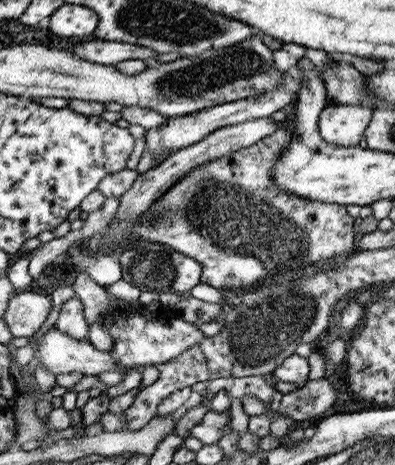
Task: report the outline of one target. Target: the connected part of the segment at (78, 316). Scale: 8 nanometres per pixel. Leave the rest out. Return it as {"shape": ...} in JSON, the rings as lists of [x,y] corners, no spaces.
{"shape":[[[78,296],[70,297],[56,310],[55,314],[58,317],[54,321],[55,329],[75,340],[84,340],[88,325],[84,321],[82,308],[83,305]]]}

